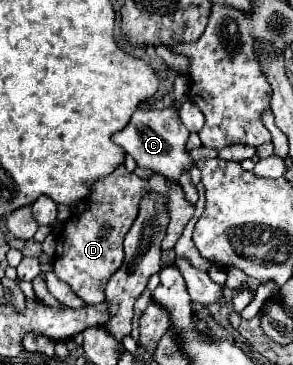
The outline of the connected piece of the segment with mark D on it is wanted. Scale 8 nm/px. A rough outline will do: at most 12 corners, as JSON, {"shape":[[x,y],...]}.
{"shape":[[123,165],[89,185],[57,237],[53,269],[85,303],[123,263],[141,195],[169,195],[163,251],[195,207],[179,183]]}

